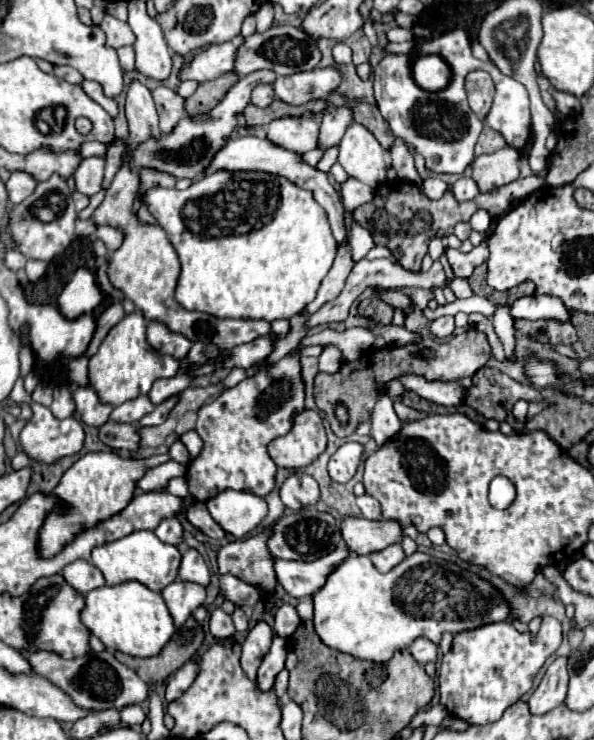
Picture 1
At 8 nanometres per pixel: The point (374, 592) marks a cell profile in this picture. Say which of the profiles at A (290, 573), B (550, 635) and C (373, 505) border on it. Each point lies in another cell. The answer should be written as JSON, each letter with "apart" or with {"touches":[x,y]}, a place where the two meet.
{"A":{"touches":[329,573]},"B":{"touches":[480,625]},"C":"apart"}

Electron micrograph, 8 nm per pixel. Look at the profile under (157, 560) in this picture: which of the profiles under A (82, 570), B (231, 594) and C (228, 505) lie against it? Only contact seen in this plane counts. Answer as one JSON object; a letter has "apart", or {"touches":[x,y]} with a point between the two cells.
{"A":{"touches":[99,571]},"B":"apart","C":"apart"}

